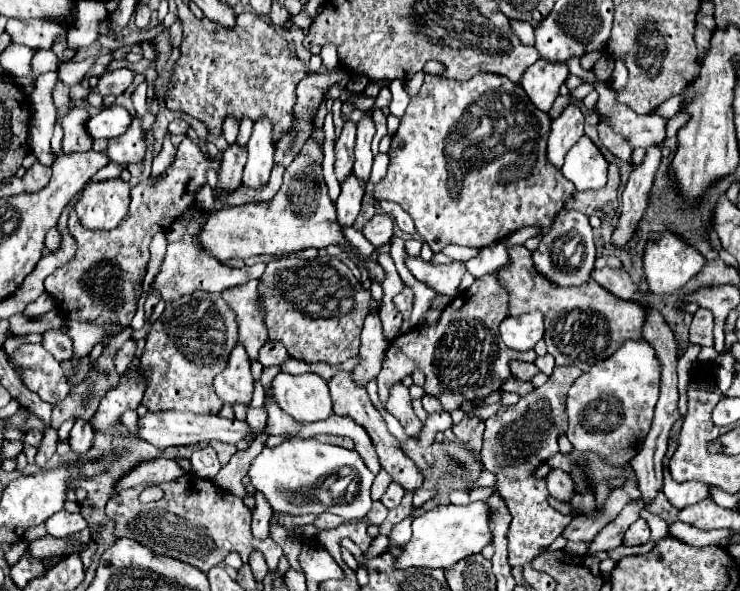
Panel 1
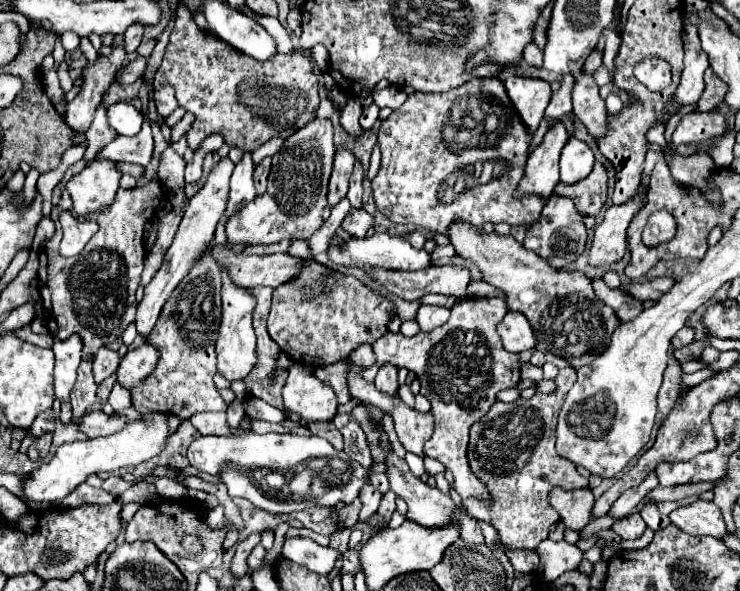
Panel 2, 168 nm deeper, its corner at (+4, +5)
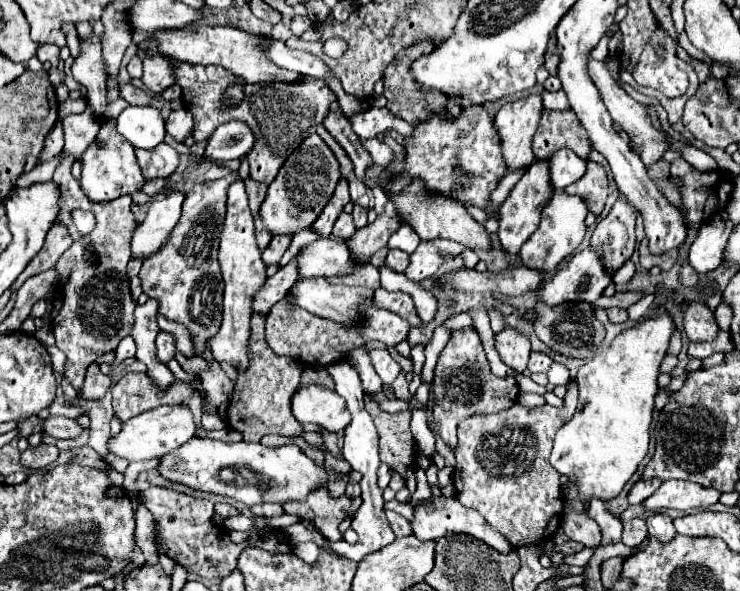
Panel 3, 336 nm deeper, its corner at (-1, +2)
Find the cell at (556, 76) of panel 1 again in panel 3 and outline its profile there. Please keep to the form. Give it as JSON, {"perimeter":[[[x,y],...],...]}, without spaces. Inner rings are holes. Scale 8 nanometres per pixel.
{"perimeter":[[[528,95],[506,103],[496,113],[498,133],[502,133],[502,155],[506,157],[508,171],[530,167],[536,159],[532,153],[534,133],[538,129],[544,105],[540,95]]]}

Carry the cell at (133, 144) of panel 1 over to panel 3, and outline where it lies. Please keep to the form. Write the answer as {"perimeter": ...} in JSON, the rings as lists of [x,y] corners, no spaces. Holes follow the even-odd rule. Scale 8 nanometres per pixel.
{"perimeter":[[[92,37],[82,43],[82,51],[72,65],[74,79],[86,87],[88,105],[92,107],[96,117],[104,117],[108,101],[106,101],[106,73],[102,73],[102,49],[100,39]]]}

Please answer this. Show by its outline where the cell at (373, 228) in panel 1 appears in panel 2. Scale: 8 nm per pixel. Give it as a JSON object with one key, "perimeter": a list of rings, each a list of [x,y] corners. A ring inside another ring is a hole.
{"perimeter":[[[351,208],[351,212],[341,222],[341,228],[349,232],[353,238],[363,238],[371,230],[371,224],[373,224],[373,218],[365,210]]]}

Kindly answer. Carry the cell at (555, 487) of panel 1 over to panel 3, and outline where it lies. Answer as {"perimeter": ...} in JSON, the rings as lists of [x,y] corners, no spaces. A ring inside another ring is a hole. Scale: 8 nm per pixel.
{"perimeter":[[[584,509],[584,511],[566,511],[564,517],[562,517],[562,531],[572,541],[580,541],[586,547],[598,547],[598,543],[600,543],[600,527],[588,515],[588,509]]]}

